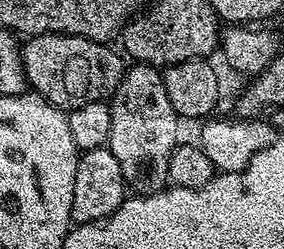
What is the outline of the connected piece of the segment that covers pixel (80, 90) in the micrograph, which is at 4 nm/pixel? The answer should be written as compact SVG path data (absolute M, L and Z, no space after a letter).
M61 32L32 36L26 42L28 44L22 45L21 55L27 83L54 108L70 110L85 106L85 102L110 97L123 83L124 57L118 51L115 53L113 49L107 48L111 46L106 43L80 36L64 36Z

